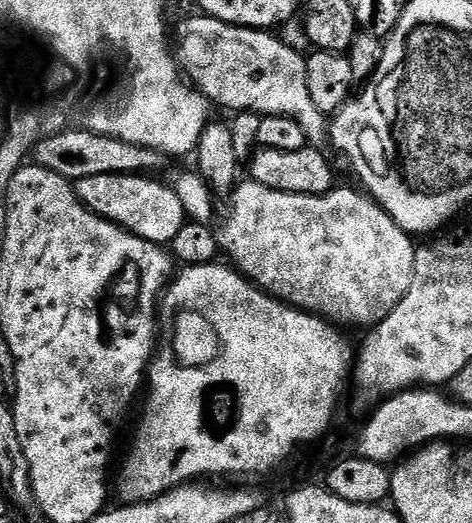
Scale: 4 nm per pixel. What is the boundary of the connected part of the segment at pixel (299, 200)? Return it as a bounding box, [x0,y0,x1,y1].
[217,181,415,329]

